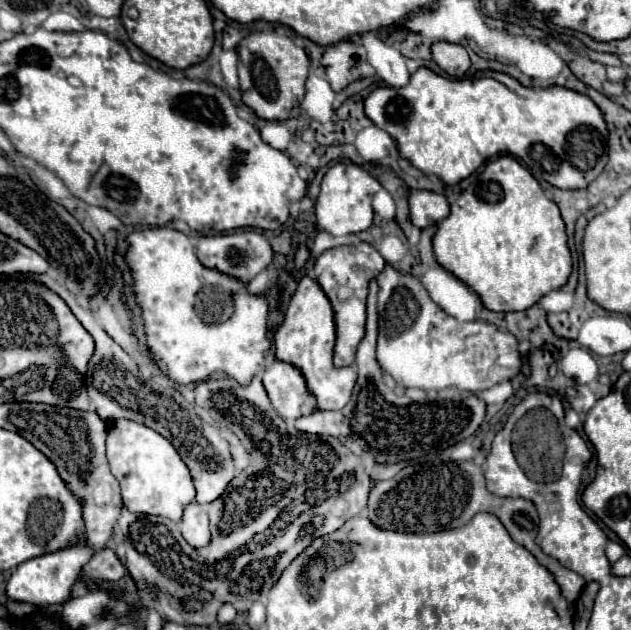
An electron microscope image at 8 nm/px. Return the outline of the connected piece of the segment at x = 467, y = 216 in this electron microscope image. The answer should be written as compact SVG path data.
M511 156L491 160L477 182L451 204L449 216L439 224L433 236L433 252L437 262L461 282L469 284L483 306L493 312L527 310L547 292L561 288L571 274L571 254L559 208L545 198L543 188L531 172Z

